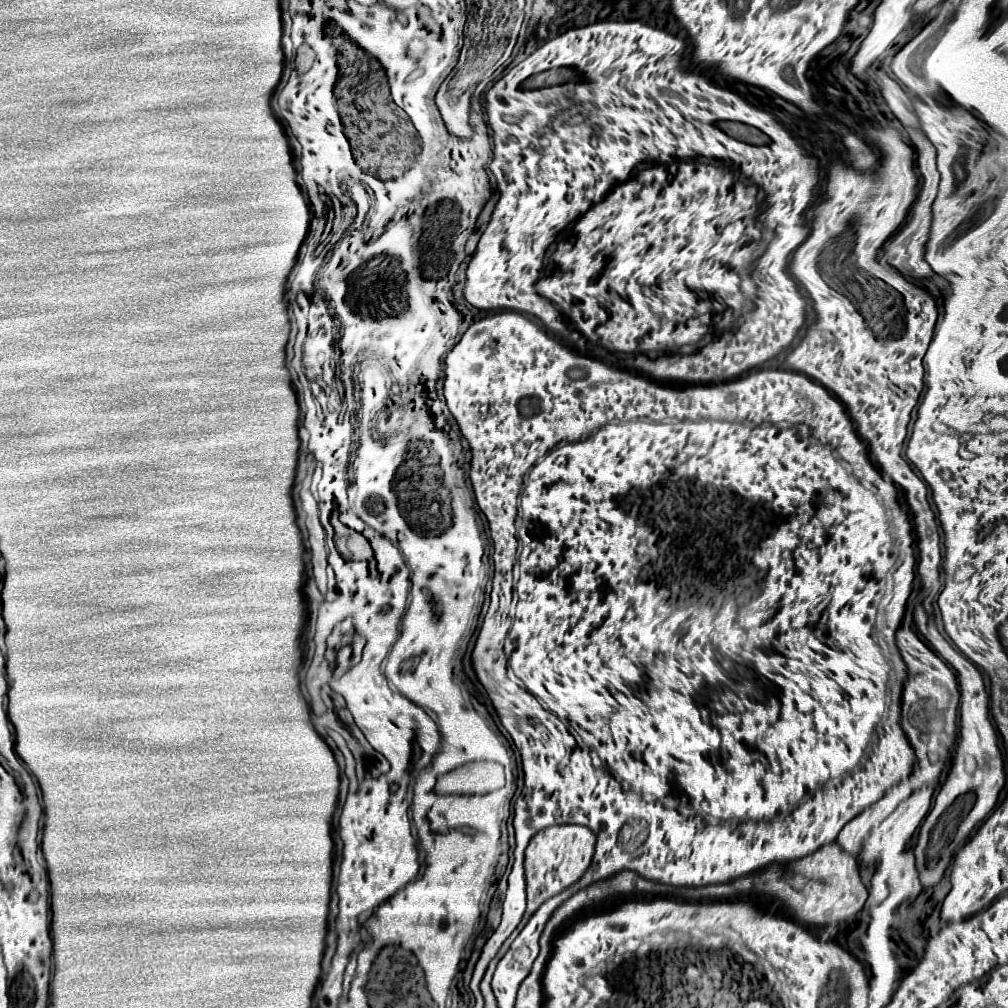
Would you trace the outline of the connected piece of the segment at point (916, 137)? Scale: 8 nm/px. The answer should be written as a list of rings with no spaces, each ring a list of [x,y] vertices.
[[[906,127],[908,133],[910,133],[910,139],[918,151],[918,167],[920,167],[920,173],[922,173],[922,189],[918,193],[918,199],[914,201],[912,209],[910,209],[910,217],[908,217],[908,223],[902,227],[900,233],[896,233],[884,247],[884,259],[886,263],[896,269],[900,275],[916,281],[916,279],[930,279],[932,277],[932,269],[930,265],[924,261],[924,245],[926,245],[926,239],[928,239],[928,231],[930,231],[930,217],[932,217],[932,201],[936,197],[936,191],[938,191],[938,181],[940,181],[940,175],[938,175],[938,169],[936,169],[936,151],[932,147],[932,143],[916,129],[910,129]]]

